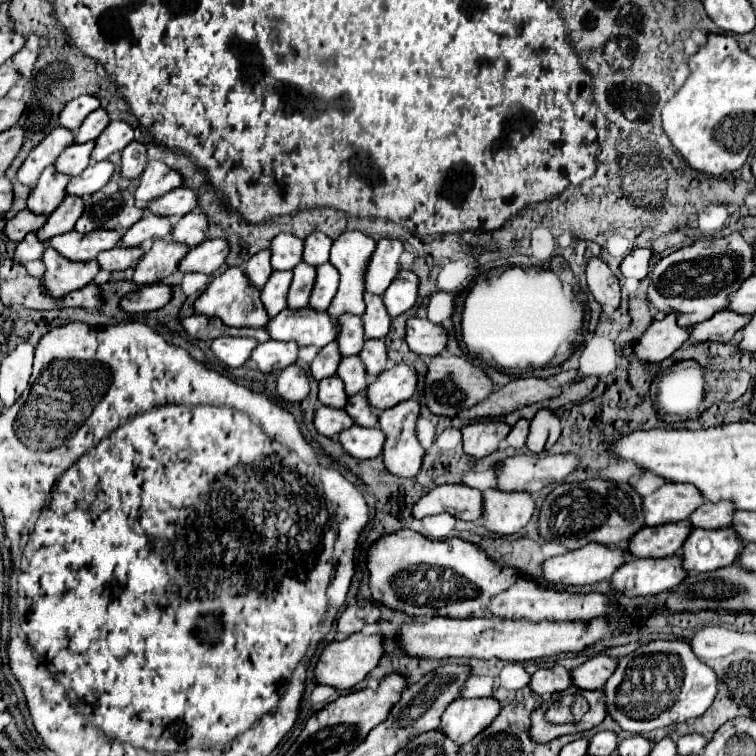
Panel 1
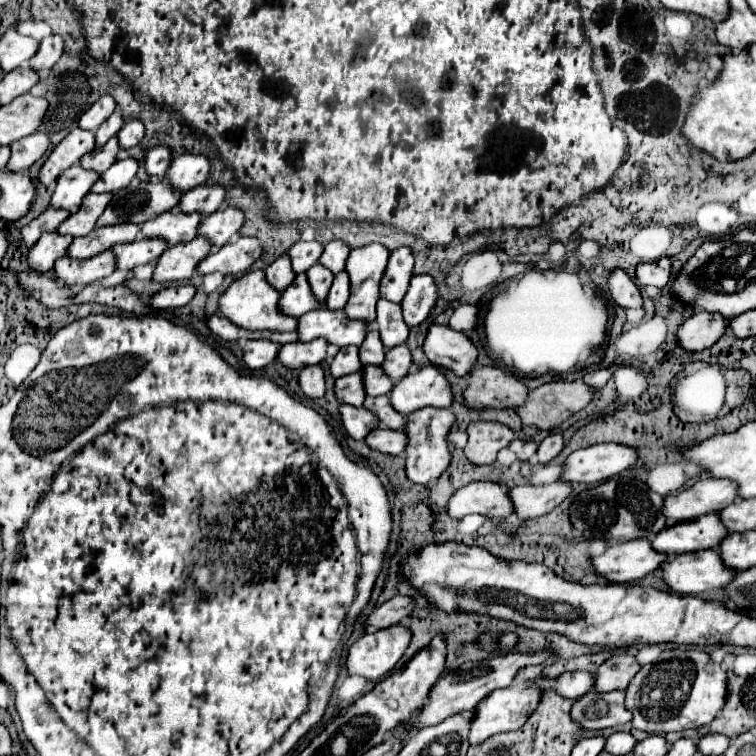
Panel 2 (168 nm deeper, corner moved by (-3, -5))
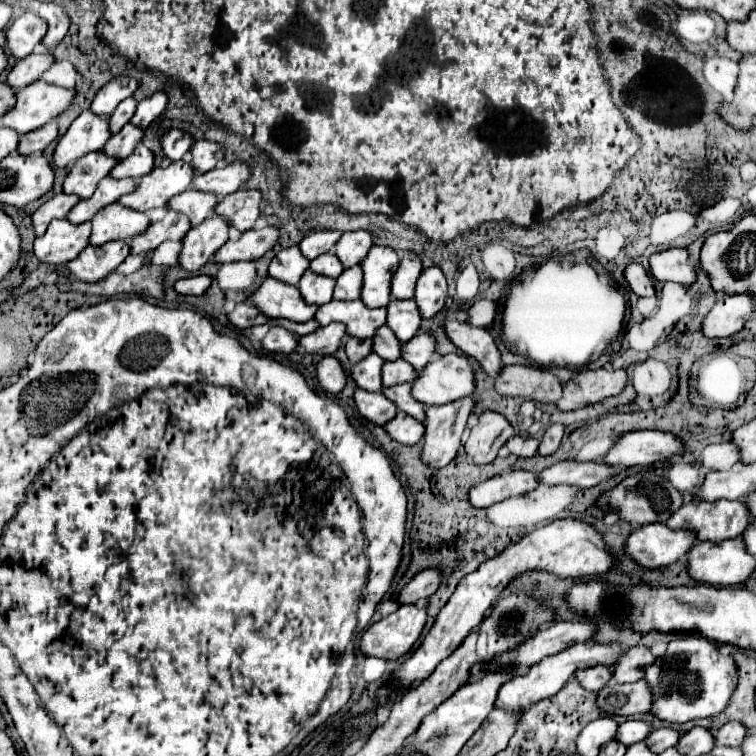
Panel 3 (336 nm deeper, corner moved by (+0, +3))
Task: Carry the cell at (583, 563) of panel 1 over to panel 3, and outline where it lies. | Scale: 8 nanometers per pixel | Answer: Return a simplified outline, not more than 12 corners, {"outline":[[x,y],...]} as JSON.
{"outline":[[648,523],[626,553],[658,569],[686,555],[694,529]]}

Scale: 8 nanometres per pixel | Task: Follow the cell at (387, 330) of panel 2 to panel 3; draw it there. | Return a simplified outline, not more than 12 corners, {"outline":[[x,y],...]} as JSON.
{"outline":[[414,299],[390,301],[388,325],[410,341],[422,323]]}

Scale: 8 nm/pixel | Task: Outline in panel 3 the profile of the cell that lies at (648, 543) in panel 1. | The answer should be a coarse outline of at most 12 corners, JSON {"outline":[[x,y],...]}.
{"outline":[[742,501],[686,503],[668,519],[700,541],[738,537],[752,521]]}

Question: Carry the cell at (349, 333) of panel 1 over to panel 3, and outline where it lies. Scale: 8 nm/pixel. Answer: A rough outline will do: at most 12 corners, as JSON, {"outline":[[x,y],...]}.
{"outline":[[388,325],[374,335],[374,353],[400,359],[402,343]]}

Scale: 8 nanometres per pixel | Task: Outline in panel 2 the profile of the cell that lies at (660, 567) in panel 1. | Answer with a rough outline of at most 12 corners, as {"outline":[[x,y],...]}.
{"outline":[[713,549],[675,555],[659,571],[677,595],[723,587],[735,573]]}

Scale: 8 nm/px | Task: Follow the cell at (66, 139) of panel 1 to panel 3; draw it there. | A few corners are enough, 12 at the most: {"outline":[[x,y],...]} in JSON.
{"outline":[[90,109],[58,141],[54,165],[68,167],[100,151],[112,133]]}

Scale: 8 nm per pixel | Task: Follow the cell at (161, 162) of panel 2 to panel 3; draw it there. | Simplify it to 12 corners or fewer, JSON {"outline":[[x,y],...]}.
{"outline":[[180,129],[162,137],[164,155],[172,161],[182,159],[194,145],[194,137]]}

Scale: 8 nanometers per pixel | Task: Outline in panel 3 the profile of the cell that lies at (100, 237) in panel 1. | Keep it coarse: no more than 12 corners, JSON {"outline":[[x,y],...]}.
{"outline":[[120,203],[92,219],[90,245],[130,241],[150,219]]}

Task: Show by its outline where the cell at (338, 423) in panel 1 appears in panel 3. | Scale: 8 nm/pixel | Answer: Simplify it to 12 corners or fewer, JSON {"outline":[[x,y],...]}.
{"outline":[[358,389],[360,415],[384,425],[398,411],[384,393]]}

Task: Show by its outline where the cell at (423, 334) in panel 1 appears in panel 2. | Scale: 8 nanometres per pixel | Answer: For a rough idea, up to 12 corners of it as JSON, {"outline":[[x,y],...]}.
{"outline":[[447,325],[429,327],[423,353],[431,365],[465,377],[475,345]]}

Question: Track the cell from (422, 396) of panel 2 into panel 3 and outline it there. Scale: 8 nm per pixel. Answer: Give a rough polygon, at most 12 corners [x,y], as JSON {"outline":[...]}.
{"outline":[[466,355],[434,359],[412,383],[428,407],[472,395]]}

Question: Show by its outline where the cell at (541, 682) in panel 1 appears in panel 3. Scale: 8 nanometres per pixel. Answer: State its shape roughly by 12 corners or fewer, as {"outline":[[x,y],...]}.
{"outline":[[604,665],[578,673],[578,683],[590,691],[600,691],[612,669]]}

